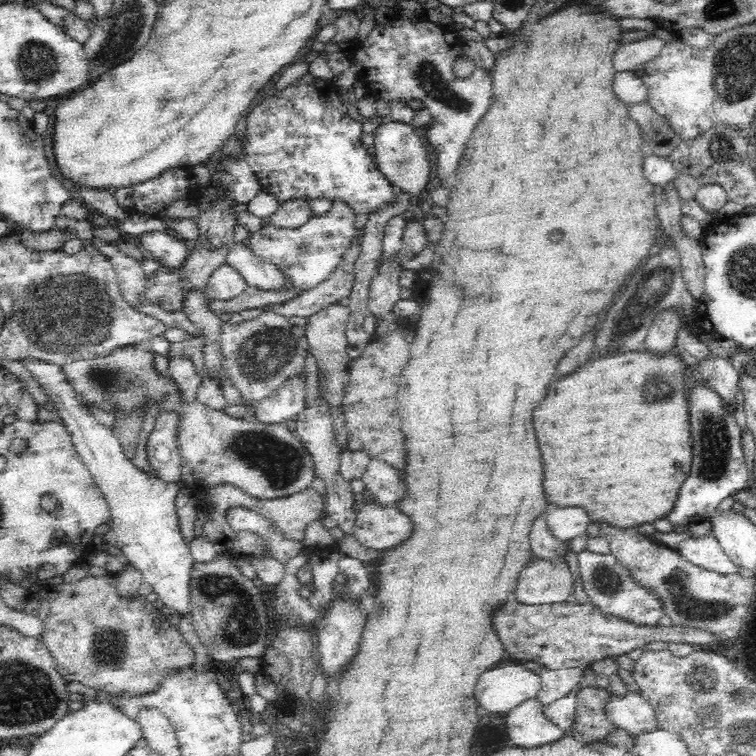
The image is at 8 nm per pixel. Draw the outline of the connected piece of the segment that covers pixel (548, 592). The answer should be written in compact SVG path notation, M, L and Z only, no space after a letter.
M584 533L580 534L580 536L576 536L573 540L560 541L558 552L554 560L532 556L519 572L519 579L510 594L511 598L509 598L509 600L518 601L528 606L572 602L574 598L572 593L574 592L576 580L574 580L574 576L572 576L572 571L570 571L570 565L568 564L566 556L570 552L577 555L583 550L586 550L588 540L588 534Z

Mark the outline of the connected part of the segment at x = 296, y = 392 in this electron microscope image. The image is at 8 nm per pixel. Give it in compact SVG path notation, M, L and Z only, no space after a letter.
M300 371L272 392L270 396L258 401L253 408L260 422L282 424L294 419L306 406L306 372Z

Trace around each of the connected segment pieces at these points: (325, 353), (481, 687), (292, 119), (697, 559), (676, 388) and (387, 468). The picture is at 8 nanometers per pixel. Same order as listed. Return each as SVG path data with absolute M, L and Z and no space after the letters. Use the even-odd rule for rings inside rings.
M338 302L329 304L326 308L315 312L308 317L308 322L303 326L307 341L309 342L309 352L311 352L318 366L318 376L326 379L326 390L329 392L329 402L336 416L335 432L337 435L336 443L340 445L342 450L347 450L346 442L348 440L348 432L345 426L345 416L340 410L345 390L345 382L348 378L347 368L349 367L350 358L347 355L347 336L346 329L351 315L349 306L340 305ZM324 373L324 376L321 374Z
M506 664L485 670L476 682L476 702L490 714L507 714L519 704L535 698L541 681L522 664Z
M306 73L301 74L298 78L295 78L290 84L287 84L283 89L279 89L277 93L274 91L268 94L261 104L258 104L249 114L246 114L247 130L246 140L244 144L244 160L251 166L251 169L258 175L258 180L261 186L261 190L267 192L271 196L274 196L280 203L287 202L293 199L326 199L326 200L344 200L346 203L358 213L370 214L375 210L378 210L380 205L384 203L392 202L394 198L394 185L390 183L388 177L380 171L378 163L374 154L364 146L364 142L360 140L362 136L362 123L363 121L356 121L350 115L348 115L348 108L344 107L346 99L344 95L340 93L340 90L336 84L330 80L324 80L324 78L316 78L314 74Z
M704 534L698 538L688 538L680 542L677 548L688 561L700 565L700 567L722 574L738 572L739 568L736 563L720 547L719 541L713 535Z
M641 350L618 352L616 356L606 356L606 358L594 360L592 364L586 364L584 368L576 370L572 376L550 382L546 398L534 410L534 426L536 426L538 444L540 444L540 450L542 450L542 460L544 460L544 492L546 492L546 500L550 502L550 506L552 504L556 504L560 508L580 506L588 512L588 518L592 522L608 522L608 524L618 526L618 528L637 528L642 524L650 524L658 518L668 516L674 508L674 502L676 502L681 489L680 486L691 472L691 465L693 464L693 441L691 440L685 390L686 374L690 374L690 367L674 351L670 354L664 354L664 356L652 356ZM648 374L650 374L650 380L652 380L650 388L646 388Z
M370 459L361 476L365 488L372 493L372 500L383 505L402 502L408 496L408 484L396 470L384 460Z

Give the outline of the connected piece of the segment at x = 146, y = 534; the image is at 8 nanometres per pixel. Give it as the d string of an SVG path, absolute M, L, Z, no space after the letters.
M28 357L19 360L30 372L40 390L48 396L56 416L62 420L67 435L88 469L88 473L100 487L111 512L112 543L121 550L121 558L143 574L143 582L153 587L153 596L160 605L172 608L174 613L190 618L189 596L194 557L182 535L175 484L168 484L158 475L138 468L128 457L113 430L102 426L88 410L83 398L72 387L61 364Z

